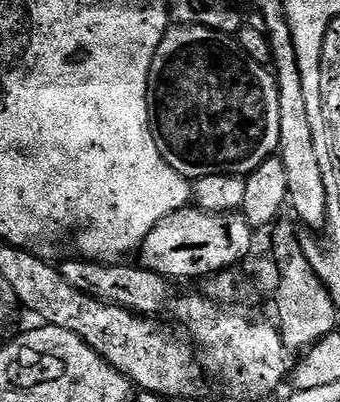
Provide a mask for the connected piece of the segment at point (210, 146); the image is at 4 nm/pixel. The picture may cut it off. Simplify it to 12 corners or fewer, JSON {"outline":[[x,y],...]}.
{"outline":[[174,25],[148,101],[160,157],[191,181],[278,150],[269,66]]}

